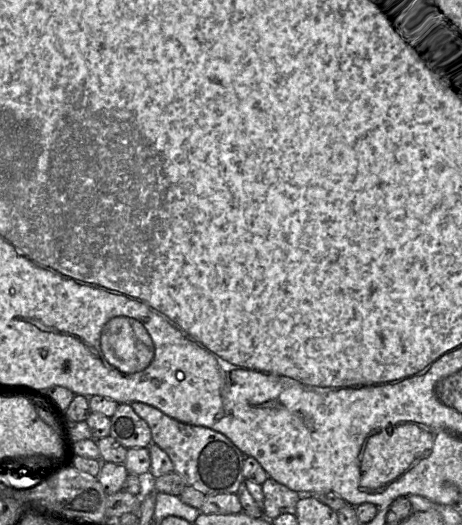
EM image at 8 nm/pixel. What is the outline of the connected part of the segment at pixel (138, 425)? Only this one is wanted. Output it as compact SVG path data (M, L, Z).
M119 404L110 422L110 436L126 449L148 448L152 443L148 424L135 413L131 404Z

